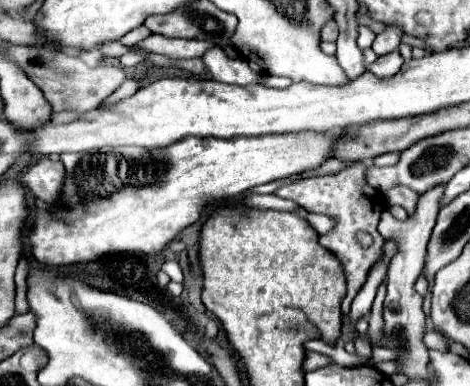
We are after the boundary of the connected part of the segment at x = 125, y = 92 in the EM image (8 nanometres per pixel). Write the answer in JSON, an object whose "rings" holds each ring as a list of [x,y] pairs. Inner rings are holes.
{"rings":[[[126,80],[111,96],[109,96],[101,106],[111,105],[119,100],[122,100],[126,97],[129,97],[139,88],[139,84],[137,82],[133,82],[130,80]]]}

